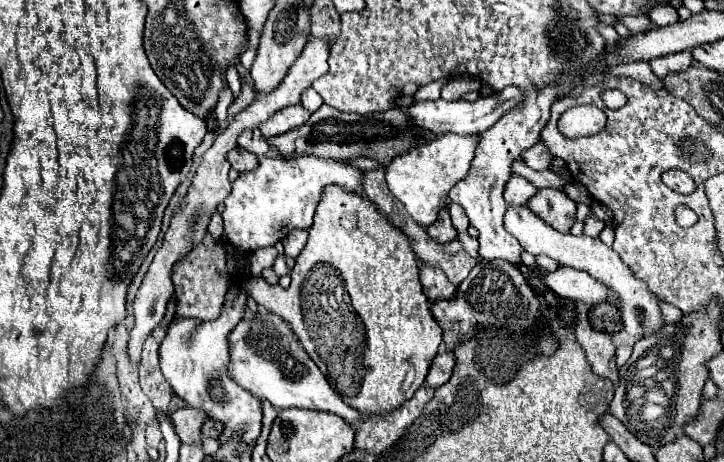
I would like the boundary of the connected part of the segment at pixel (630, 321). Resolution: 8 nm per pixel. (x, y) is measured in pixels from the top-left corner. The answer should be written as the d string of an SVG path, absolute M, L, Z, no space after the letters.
M508 206L506 214L504 214L504 226L506 230L520 242L520 246L530 252L532 256L540 256L546 254L552 260L556 260L562 266L572 266L576 270L588 272L594 280L606 284L616 296L618 296L618 306L622 312L622 320L624 320L624 330L634 338L640 340L644 336L650 336L654 332L658 332L666 322L664 316L660 312L660 298L656 294L652 294L652 290L648 288L648 284L644 284L642 280L638 280L634 276L634 272L622 262L622 258L610 248L606 246L600 238L590 238L590 236L574 236L574 234L560 234L554 228L550 228L548 224L544 224L534 212L530 212L526 206Z

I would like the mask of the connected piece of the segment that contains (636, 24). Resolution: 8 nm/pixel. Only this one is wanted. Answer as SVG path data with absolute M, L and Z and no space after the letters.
M616 16L616 20L622 22L622 24L626 24L632 34L638 34L638 32L650 28L648 16Z

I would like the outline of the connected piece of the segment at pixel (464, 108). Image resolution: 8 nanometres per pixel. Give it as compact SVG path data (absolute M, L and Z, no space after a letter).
M508 86L504 90L500 90L494 96L488 98L478 98L476 102L466 102L466 100L456 100L456 102L446 102L446 100L436 100L436 102L420 102L420 104L412 104L408 108L410 118L416 122L416 126L420 128L428 128L434 134L444 134L444 132L456 132L456 134L478 134L488 130L490 126L494 126L504 114L508 114L510 110L514 110L516 106L520 106L524 102L524 92L516 86Z

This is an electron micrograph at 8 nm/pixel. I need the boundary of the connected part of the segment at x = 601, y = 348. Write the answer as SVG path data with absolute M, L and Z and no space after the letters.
M578 302L576 304L576 340L580 342L580 346L586 350L586 358L592 366L592 370L598 376L604 376L608 380L612 380L614 384L618 384L618 368L616 368L616 360L614 360L614 352L616 346L610 338L610 334L606 332L598 332L592 328L590 320L588 320L588 306Z

